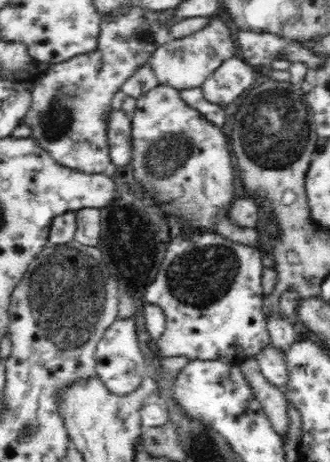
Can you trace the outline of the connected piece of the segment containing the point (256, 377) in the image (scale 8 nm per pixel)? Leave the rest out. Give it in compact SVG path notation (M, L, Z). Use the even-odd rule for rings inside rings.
M255 357L237 363L245 380L253 388L255 398L261 402L261 409L271 422L273 429L283 436L289 431L289 414L287 414L287 401L285 390L273 385L261 373L259 362Z

